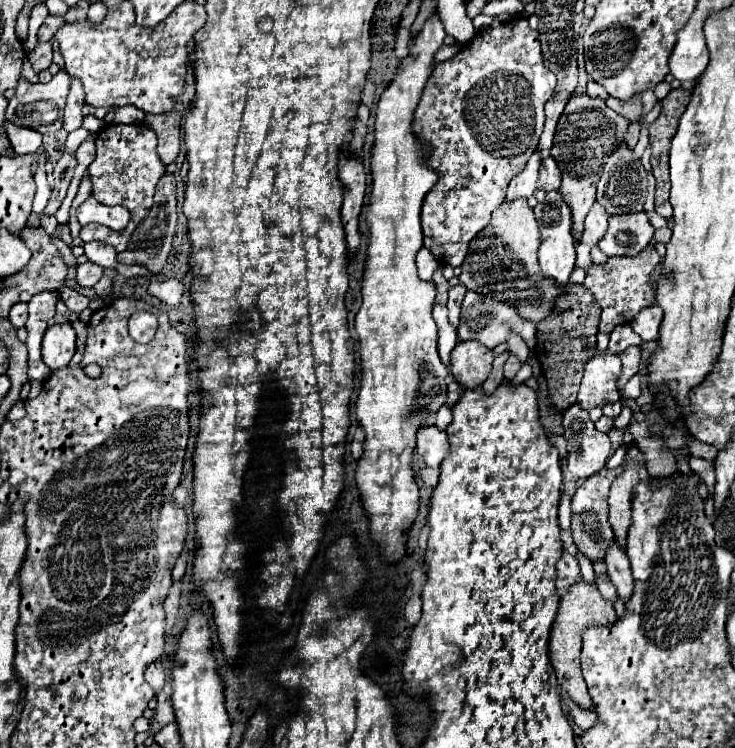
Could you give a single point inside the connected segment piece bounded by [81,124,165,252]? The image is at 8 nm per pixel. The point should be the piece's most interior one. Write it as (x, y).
(126, 168)

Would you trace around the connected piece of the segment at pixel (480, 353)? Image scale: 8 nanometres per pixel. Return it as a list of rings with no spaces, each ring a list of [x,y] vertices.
[[[459,342],[451,352],[451,374],[463,388],[475,390],[487,380],[493,358],[493,352],[483,344]]]

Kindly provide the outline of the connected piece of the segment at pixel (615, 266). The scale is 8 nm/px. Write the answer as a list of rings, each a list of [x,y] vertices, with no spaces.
[[[647,246],[635,256],[613,256],[605,264],[587,268],[585,286],[593,292],[593,296],[597,298],[597,302],[603,310],[599,332],[597,332],[597,350],[607,350],[609,334],[615,326],[629,324],[629,320],[633,320],[633,316],[641,308],[655,304],[655,290],[651,286],[651,272],[655,270],[655,266],[661,260],[663,258],[657,254],[657,250],[653,246]]]

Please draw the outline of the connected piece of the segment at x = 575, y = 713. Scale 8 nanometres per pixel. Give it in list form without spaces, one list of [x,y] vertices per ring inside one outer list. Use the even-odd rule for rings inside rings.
[[[565,698],[565,704],[567,704],[567,710],[569,710],[569,716],[571,716],[571,720],[581,728],[581,730],[585,730],[585,728],[591,728],[593,724],[595,724],[595,712],[591,712],[591,710],[585,710],[585,708],[581,708],[577,702],[573,702],[571,698]]]

